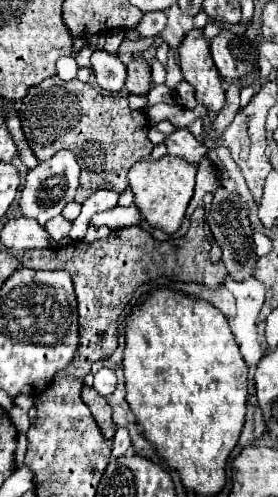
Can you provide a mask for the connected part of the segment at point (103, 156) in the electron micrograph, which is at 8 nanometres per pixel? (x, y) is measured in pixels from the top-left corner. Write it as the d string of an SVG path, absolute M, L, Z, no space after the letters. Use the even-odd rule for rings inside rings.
M59 76L47 78L41 84L29 88L27 96L17 102L17 116L21 120L21 128L25 138L35 152L37 160L49 160L59 150L71 150L77 156L77 164L81 166L79 188L75 192L75 202L83 204L95 190L113 190L121 194L127 186L127 172L139 160L149 160L153 144L147 138L147 118L143 110L129 110L125 96L103 96L95 86L83 84L81 80L73 78L69 82L61 80Z

